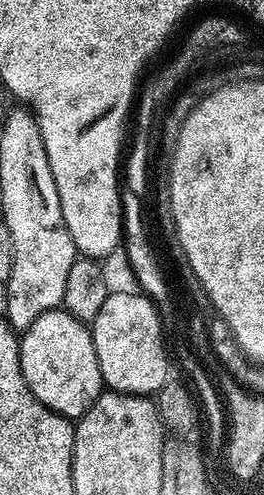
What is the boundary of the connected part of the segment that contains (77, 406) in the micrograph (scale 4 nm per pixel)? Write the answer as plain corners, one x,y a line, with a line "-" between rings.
61,307
40,315
40,319
26,329
21,334
18,350
22,374
32,395
53,413
71,419
80,418
104,391
93,332
87,322
77,321

